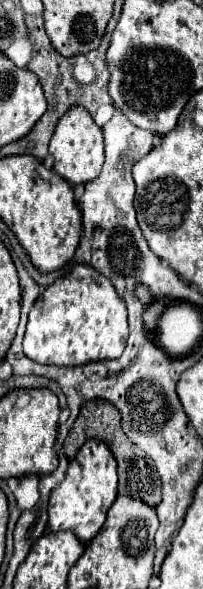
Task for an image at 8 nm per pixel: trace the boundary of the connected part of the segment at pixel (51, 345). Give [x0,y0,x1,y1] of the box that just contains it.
[23,264,129,364]

